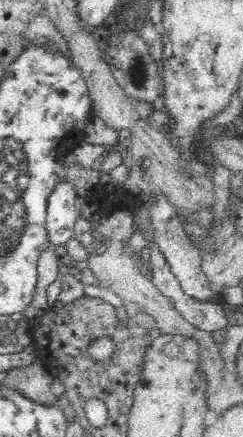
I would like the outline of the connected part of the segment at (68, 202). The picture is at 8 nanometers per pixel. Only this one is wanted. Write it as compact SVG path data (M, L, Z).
M65 179L58 181L47 198L44 228L52 247L75 243L75 224L78 220L78 202L74 187Z

